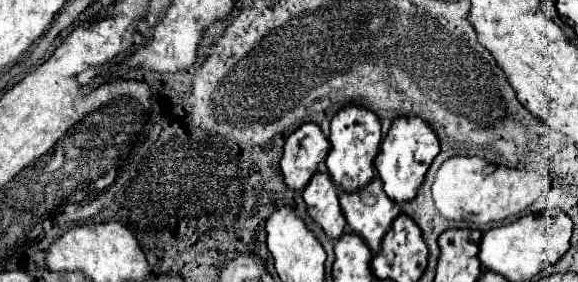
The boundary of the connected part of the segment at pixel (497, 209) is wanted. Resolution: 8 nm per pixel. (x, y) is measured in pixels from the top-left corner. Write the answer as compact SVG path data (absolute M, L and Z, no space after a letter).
M452 157L442 163L432 185L432 197L442 217L450 221L494 223L522 213L542 195L538 173L492 165L480 157Z

